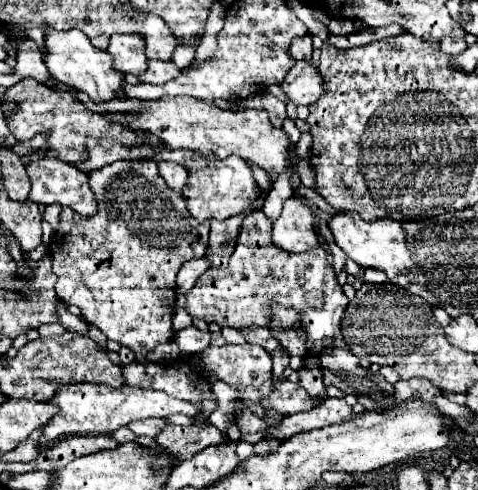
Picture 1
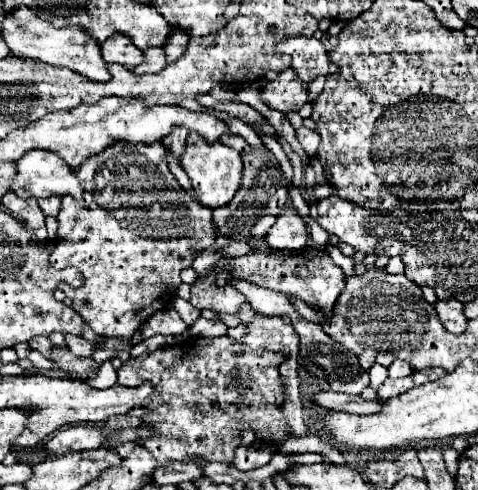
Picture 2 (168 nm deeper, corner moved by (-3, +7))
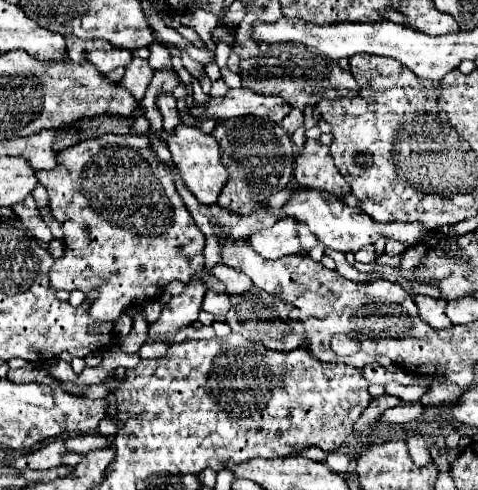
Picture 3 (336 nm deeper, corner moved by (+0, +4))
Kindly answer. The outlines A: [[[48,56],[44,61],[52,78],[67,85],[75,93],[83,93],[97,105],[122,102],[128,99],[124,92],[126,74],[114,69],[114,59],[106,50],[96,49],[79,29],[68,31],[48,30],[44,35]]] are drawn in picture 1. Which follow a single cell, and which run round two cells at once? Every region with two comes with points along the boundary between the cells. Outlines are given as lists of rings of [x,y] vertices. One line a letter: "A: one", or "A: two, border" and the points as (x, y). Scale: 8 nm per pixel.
A: one

